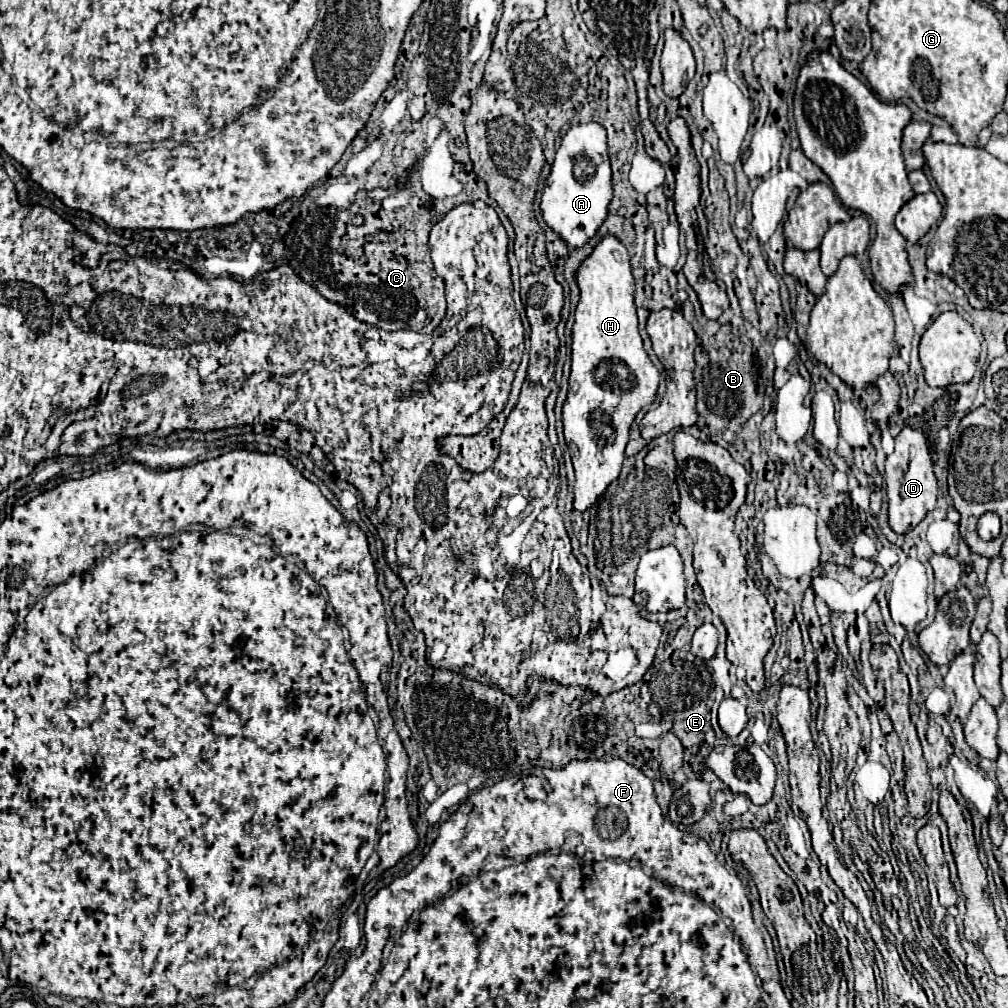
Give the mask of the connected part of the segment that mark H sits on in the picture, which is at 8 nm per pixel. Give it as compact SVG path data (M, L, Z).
M612 234L602 236L602 240L594 246L592 254L578 266L576 282L580 288L580 302L576 308L576 322L572 330L572 372L568 380L568 396L562 406L562 424L576 474L574 508L578 512L584 512L598 500L600 494L606 492L610 482L618 478L624 462L624 448L628 442L630 426L636 414L654 402L660 374L654 362L648 358L642 346L642 338L638 334L638 320L634 308L634 278L630 272L630 256L626 246Z

